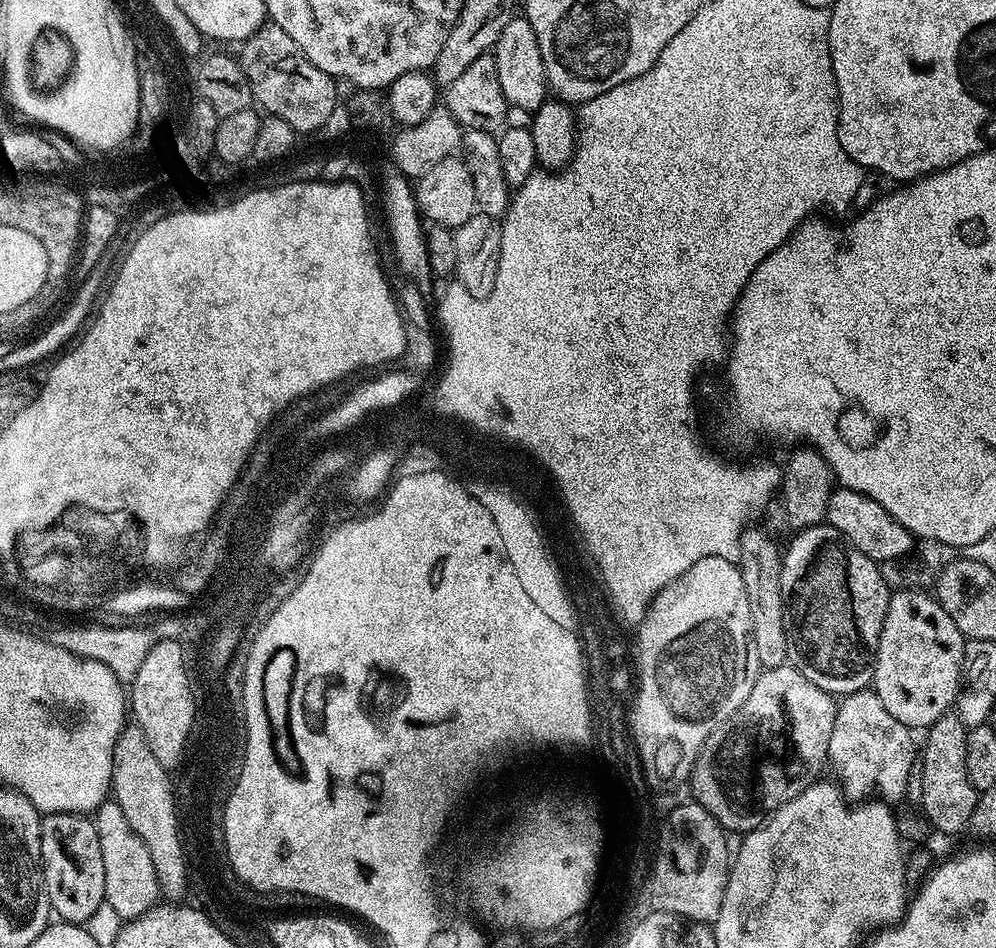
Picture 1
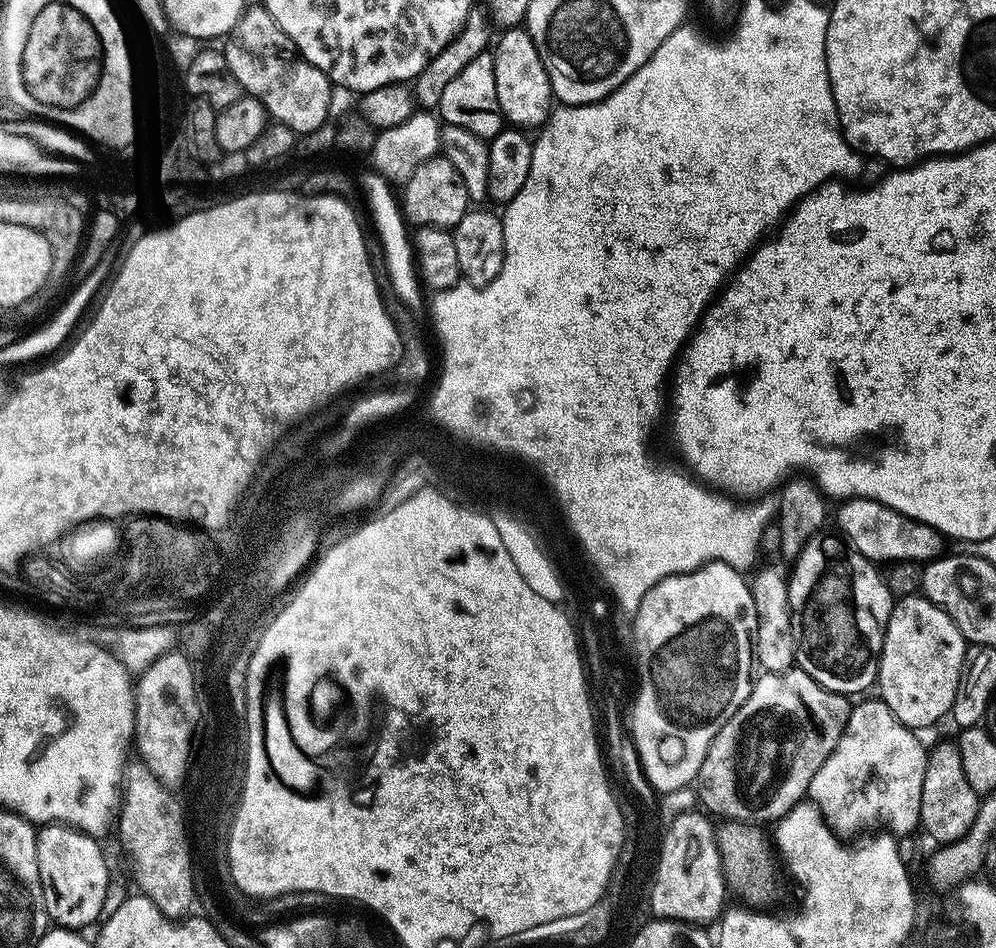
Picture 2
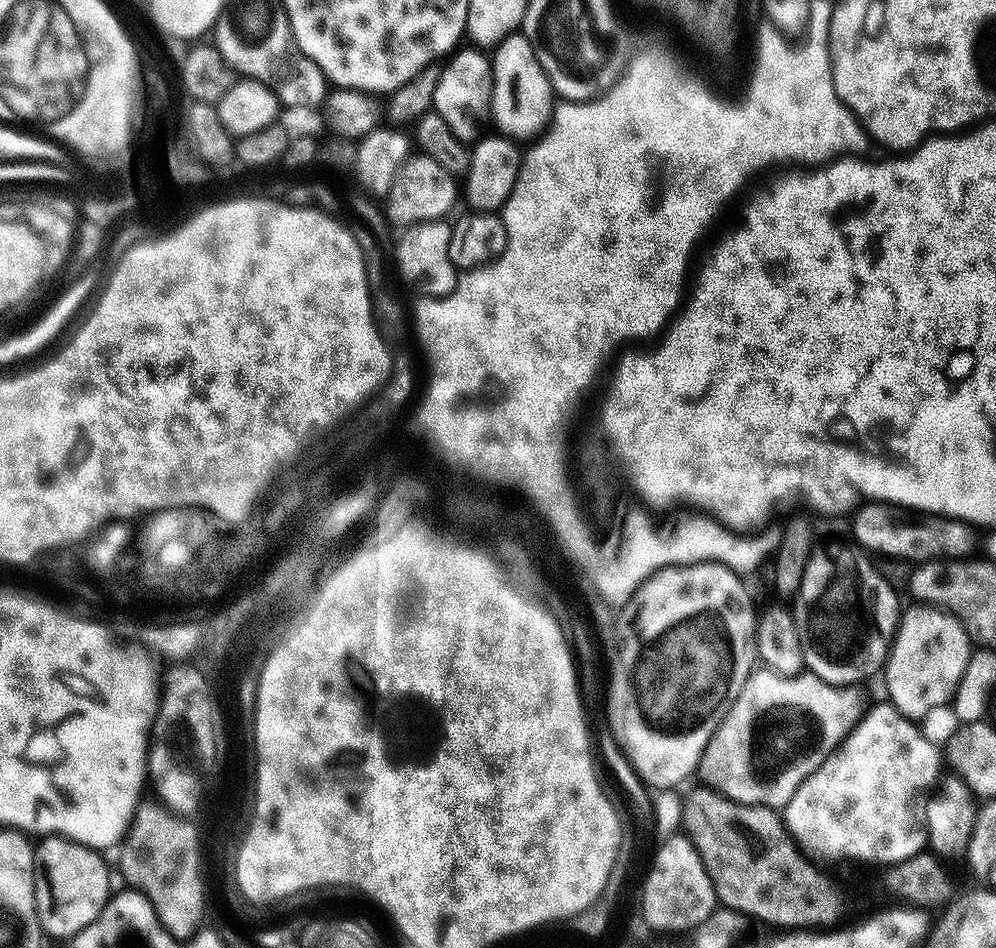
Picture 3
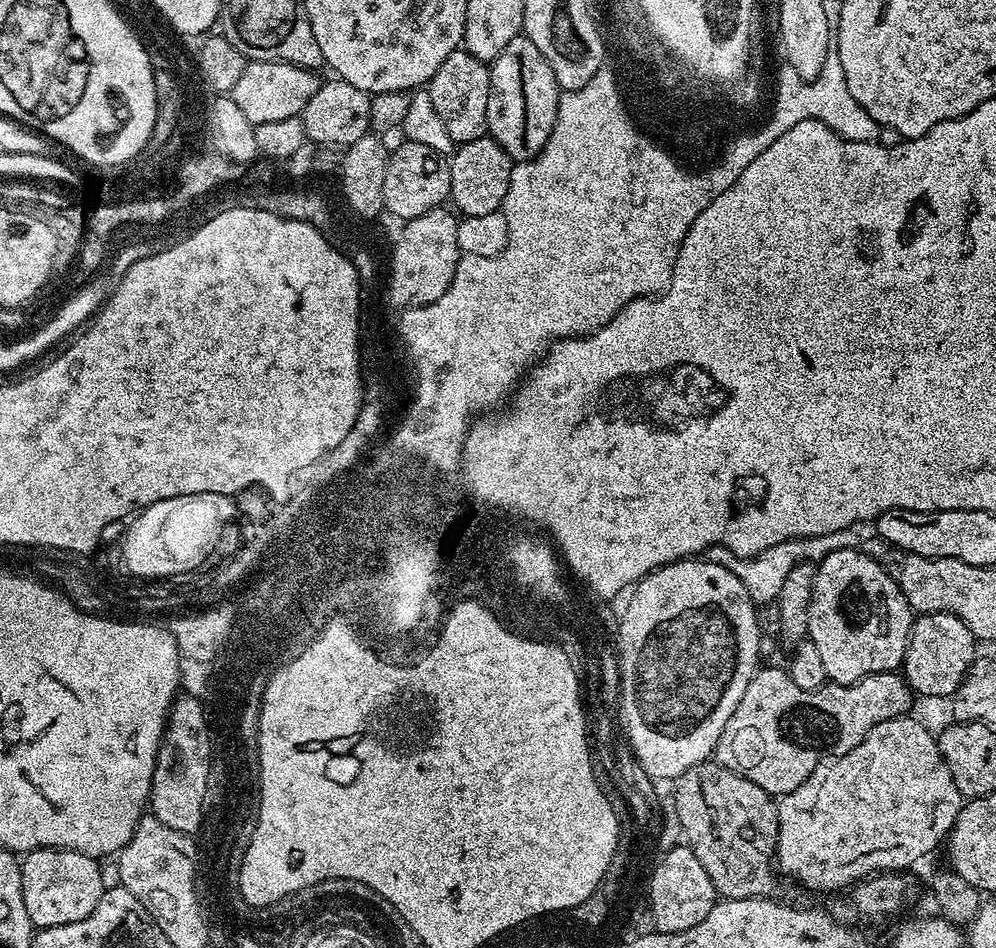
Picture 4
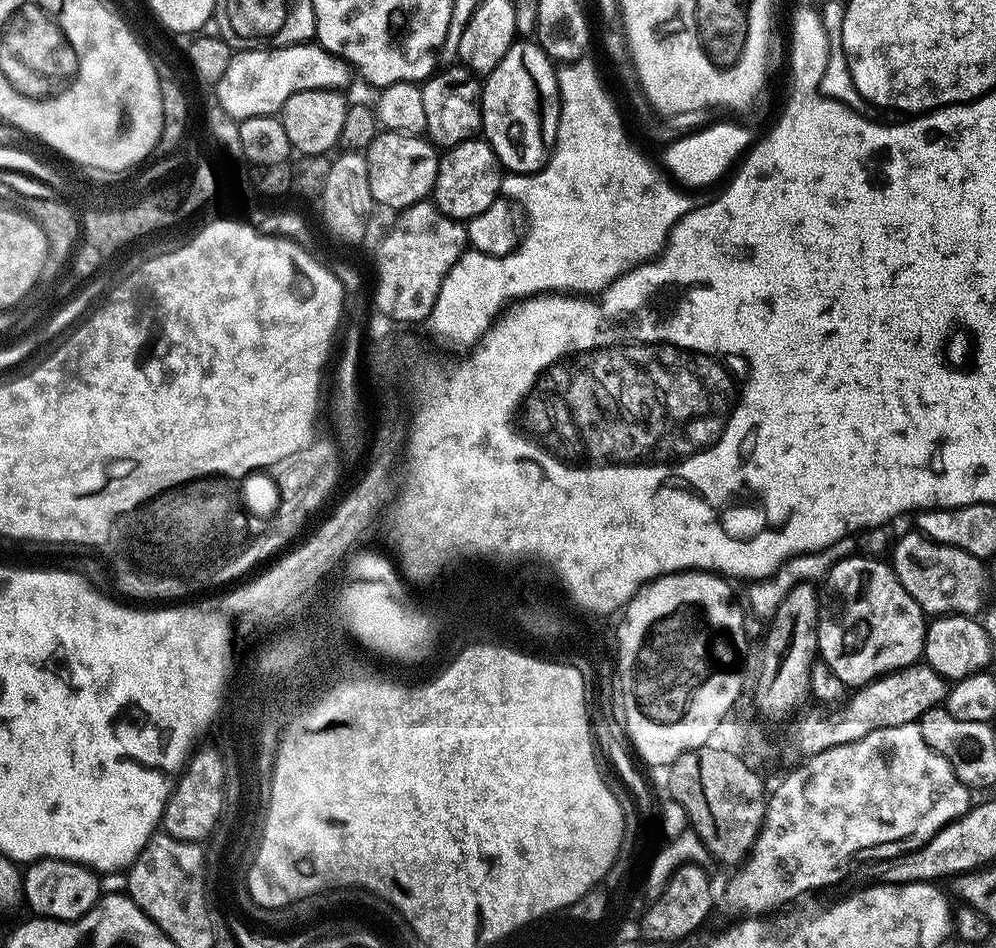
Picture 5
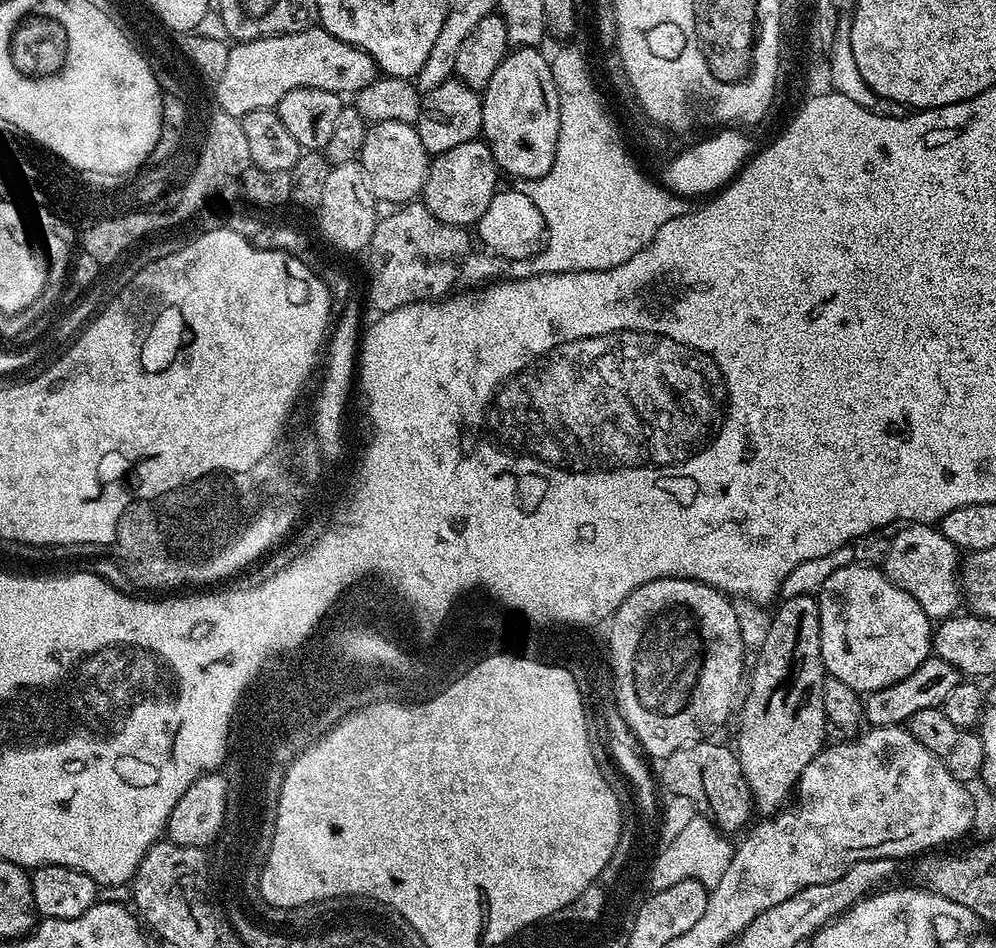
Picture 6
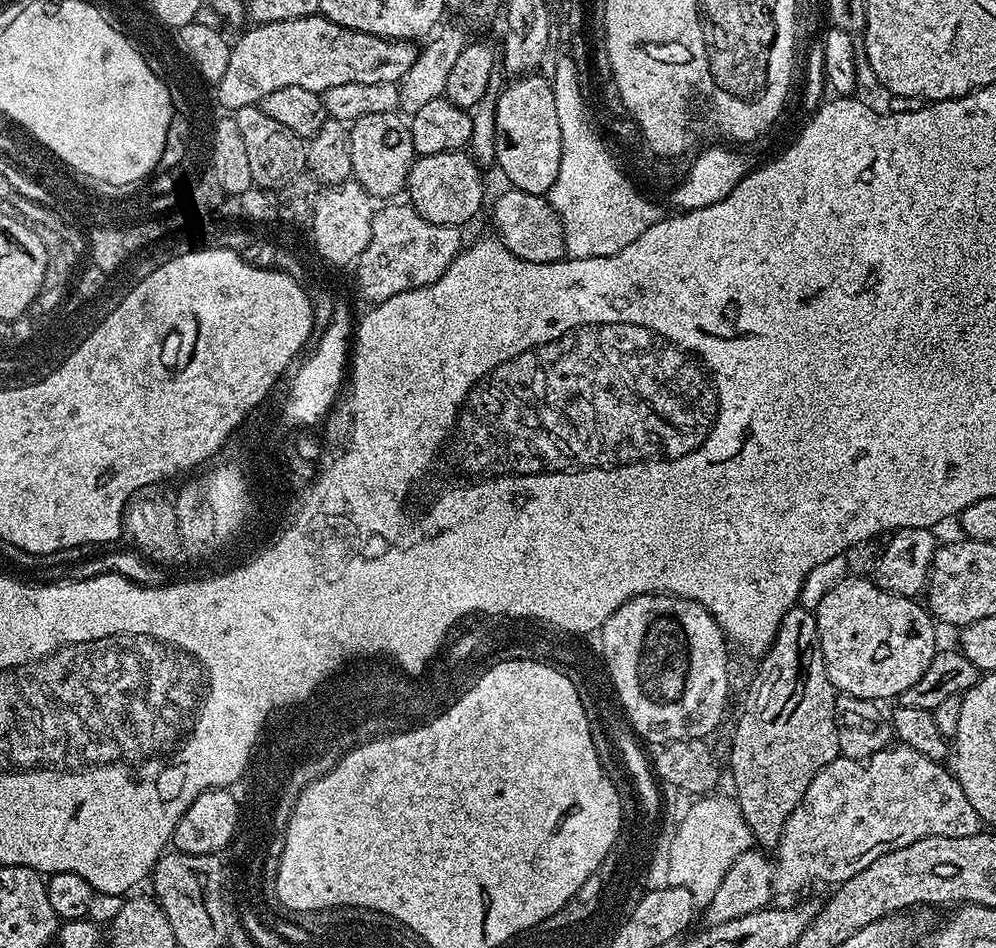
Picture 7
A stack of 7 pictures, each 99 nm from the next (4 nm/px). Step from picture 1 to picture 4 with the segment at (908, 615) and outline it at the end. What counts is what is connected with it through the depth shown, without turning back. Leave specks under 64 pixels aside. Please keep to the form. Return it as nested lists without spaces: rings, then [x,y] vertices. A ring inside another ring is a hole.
[[[930,612],[915,617],[912,625],[912,633],[908,639],[908,649],[904,655],[902,675],[912,687],[916,696],[922,695],[946,695],[953,696],[962,682],[962,678],[968,673],[968,668],[973,660],[977,659],[978,641],[970,634],[970,630],[952,612]]]

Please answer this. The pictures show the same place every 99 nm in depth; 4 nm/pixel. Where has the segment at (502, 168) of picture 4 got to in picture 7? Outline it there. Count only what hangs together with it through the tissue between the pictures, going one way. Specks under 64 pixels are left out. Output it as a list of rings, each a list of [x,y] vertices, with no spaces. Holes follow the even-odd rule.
[[[467,151],[447,152],[446,154],[430,154],[429,156],[417,156],[412,162],[412,169],[408,175],[406,185],[406,200],[412,205],[412,209],[422,218],[426,218],[435,224],[451,224],[464,226],[467,220],[472,220],[480,212],[484,204],[484,180],[480,177],[481,165],[472,159]]]

